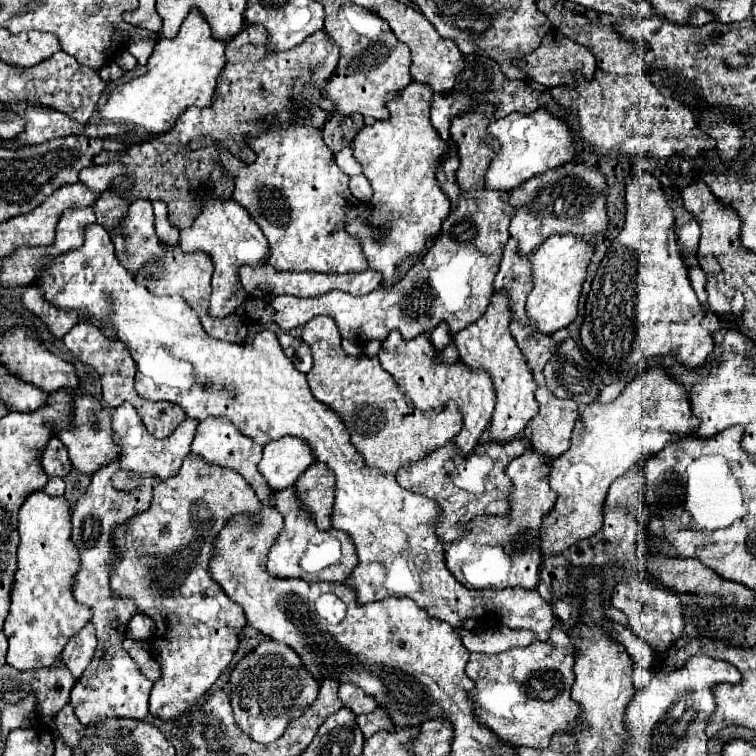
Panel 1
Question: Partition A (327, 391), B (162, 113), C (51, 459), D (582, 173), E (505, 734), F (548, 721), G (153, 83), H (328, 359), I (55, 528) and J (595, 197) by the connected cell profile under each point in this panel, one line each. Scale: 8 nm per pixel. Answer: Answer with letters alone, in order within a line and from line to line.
A H
B G
C
D J
E F
I

